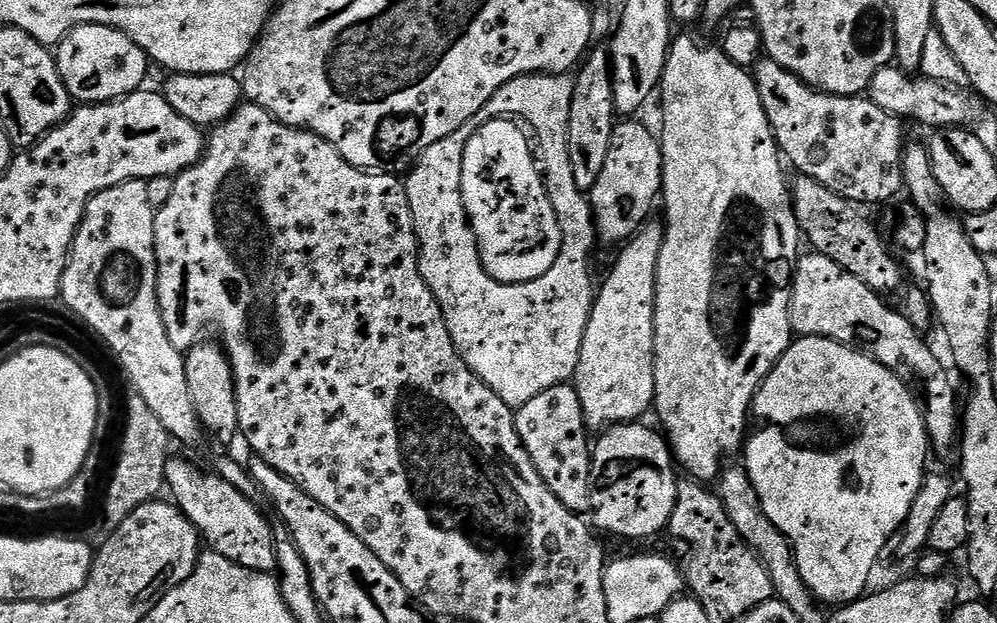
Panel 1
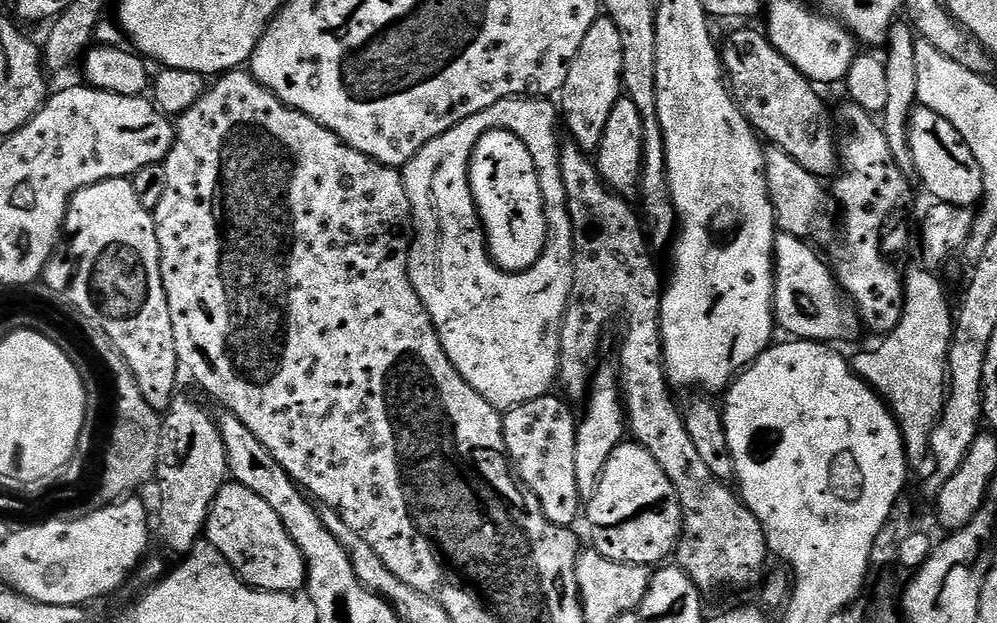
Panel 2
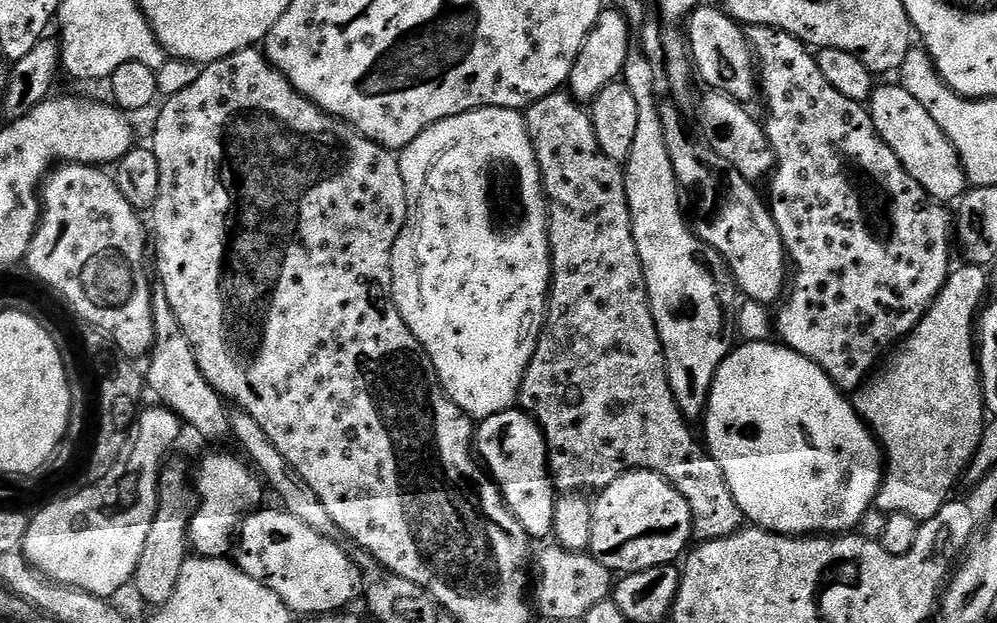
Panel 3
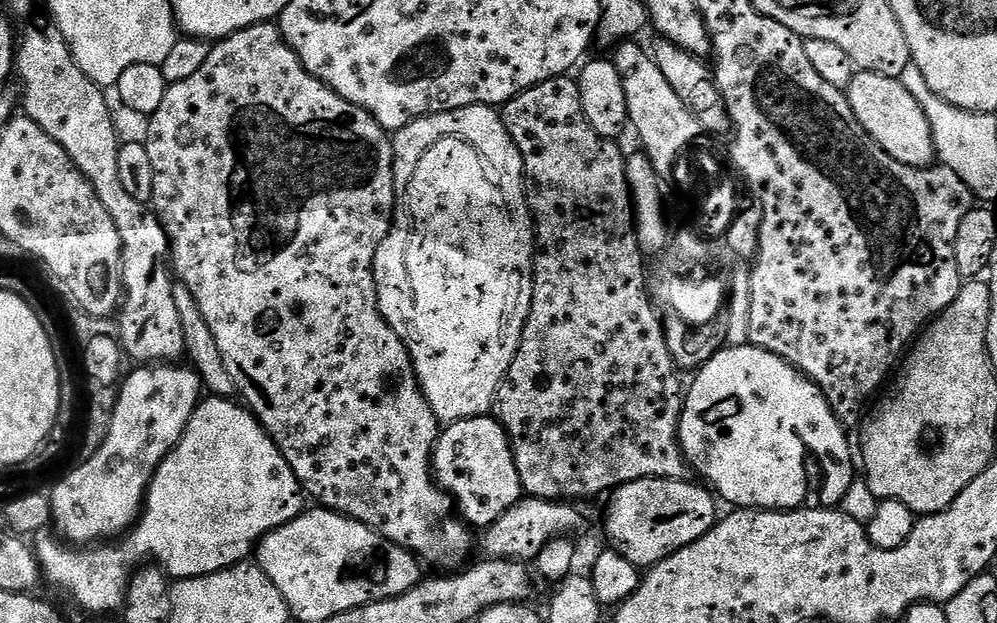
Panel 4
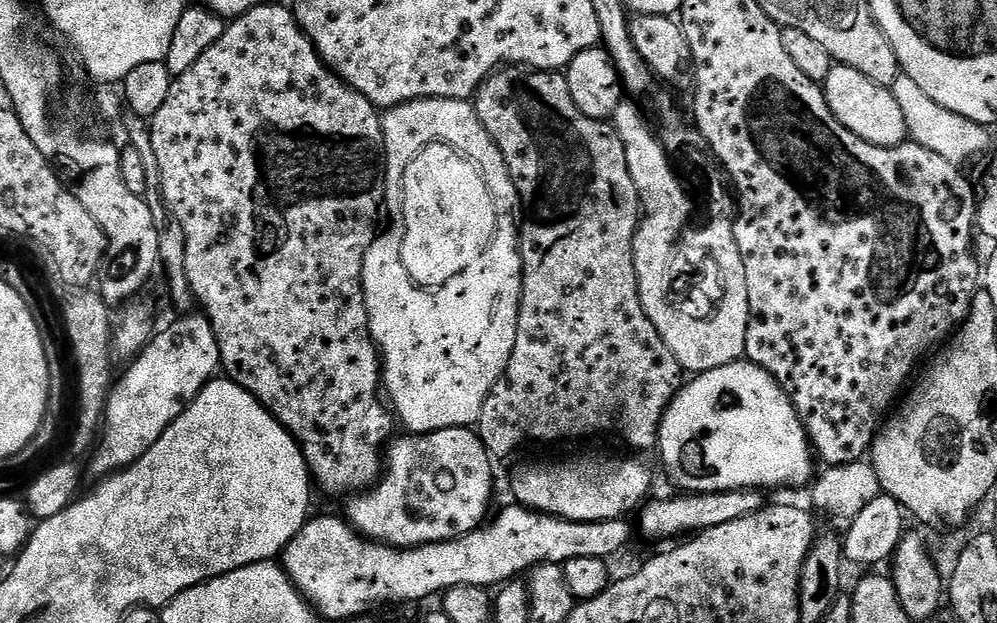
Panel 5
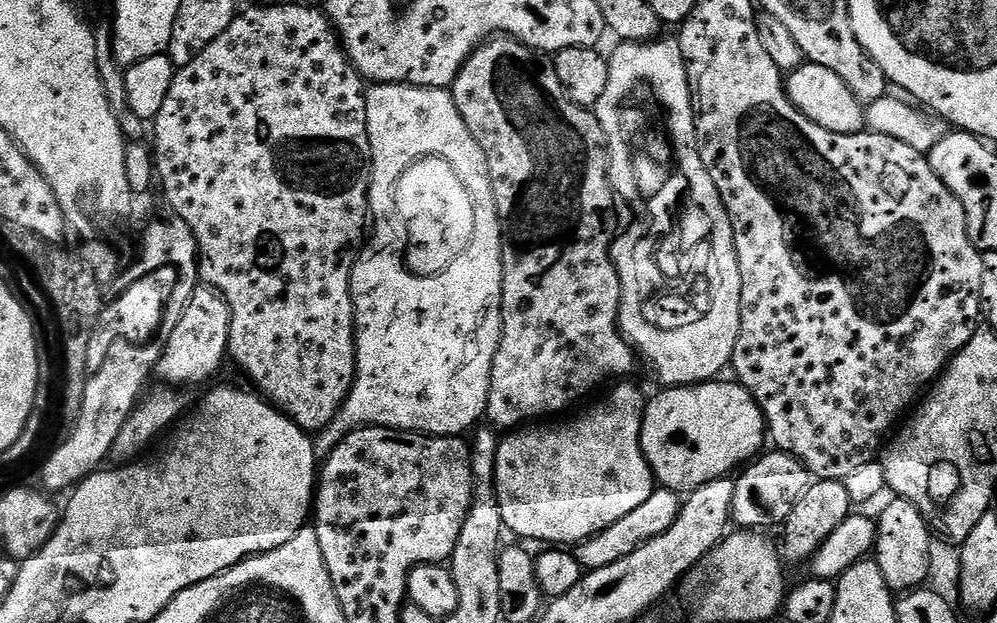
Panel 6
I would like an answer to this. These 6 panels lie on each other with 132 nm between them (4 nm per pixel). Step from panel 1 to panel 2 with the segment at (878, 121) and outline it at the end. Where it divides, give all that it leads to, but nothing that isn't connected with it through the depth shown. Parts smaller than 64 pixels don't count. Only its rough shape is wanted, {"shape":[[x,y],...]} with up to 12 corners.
{"shape":[[763,31],[722,44],[730,91],[769,145],[821,178],[832,112]]}

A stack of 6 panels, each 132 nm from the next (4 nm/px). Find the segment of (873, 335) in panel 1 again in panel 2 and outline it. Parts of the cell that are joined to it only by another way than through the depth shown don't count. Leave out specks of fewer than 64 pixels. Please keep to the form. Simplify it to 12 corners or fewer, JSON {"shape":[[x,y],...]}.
{"shape":[[776,238],[774,320],[798,340],[856,340],[862,321],[835,271]]}

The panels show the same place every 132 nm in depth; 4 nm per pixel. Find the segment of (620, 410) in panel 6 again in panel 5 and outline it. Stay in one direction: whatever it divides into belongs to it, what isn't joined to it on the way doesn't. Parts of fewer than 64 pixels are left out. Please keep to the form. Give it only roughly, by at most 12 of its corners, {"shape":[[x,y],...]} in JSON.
{"shape":[[640,460],[524,464],[517,505],[570,522],[627,517],[652,484]]}

